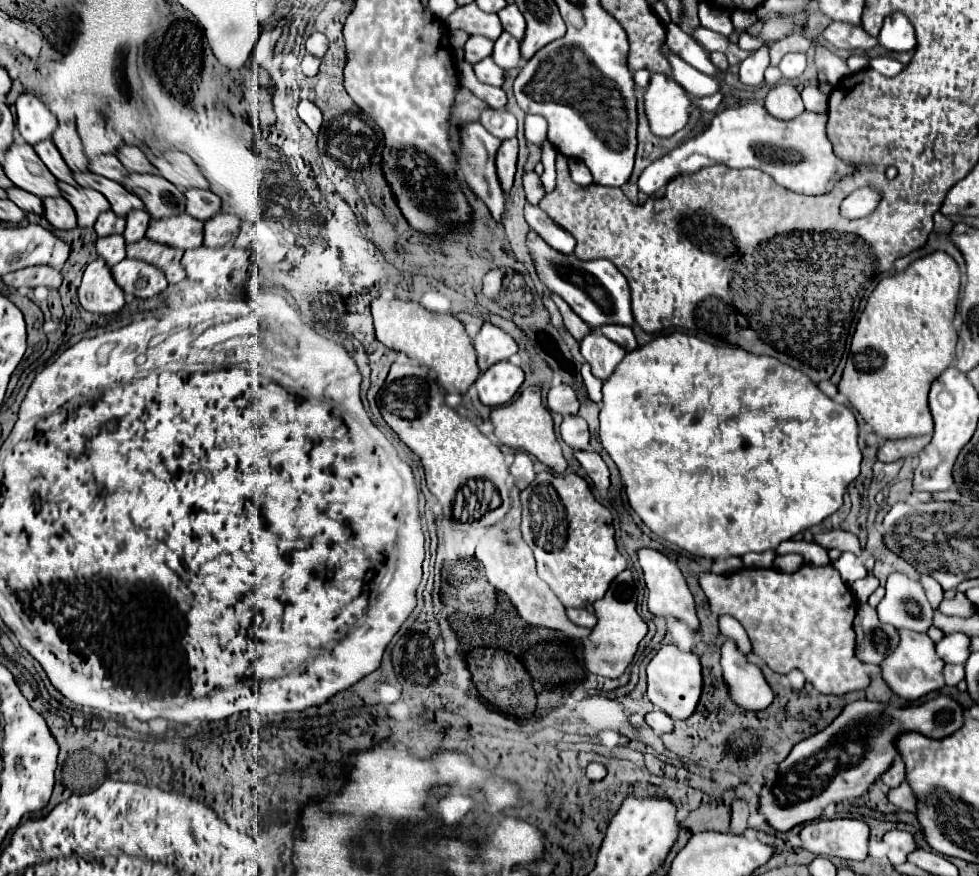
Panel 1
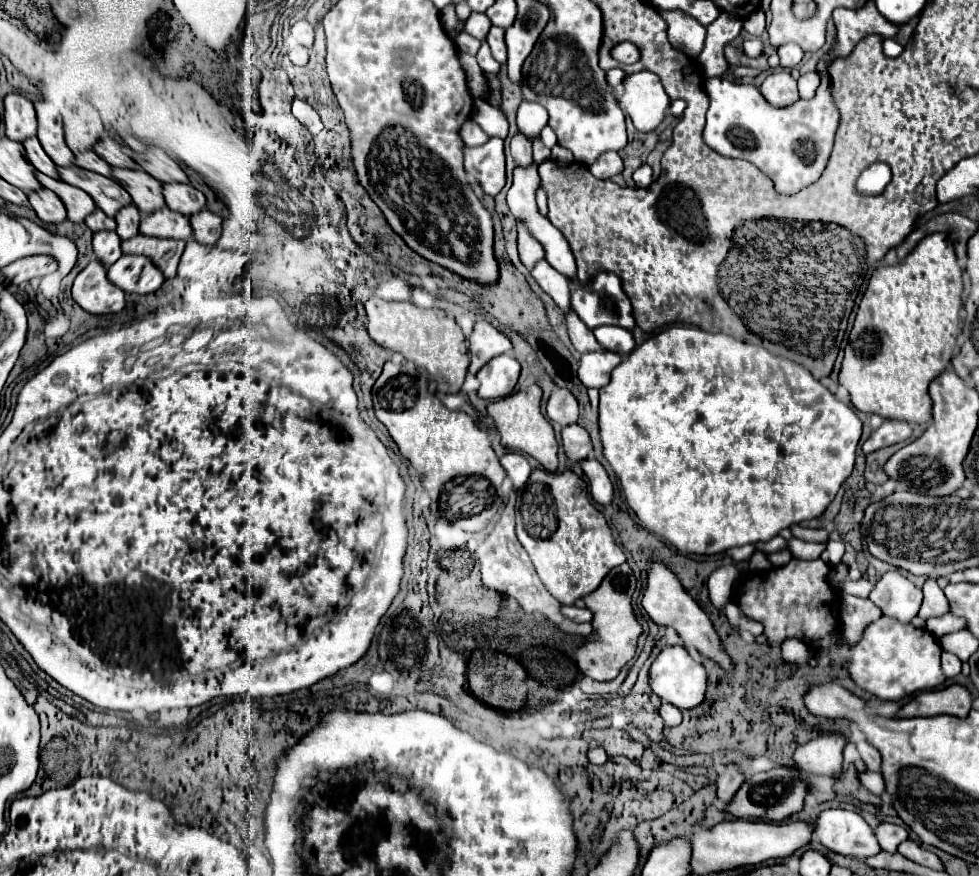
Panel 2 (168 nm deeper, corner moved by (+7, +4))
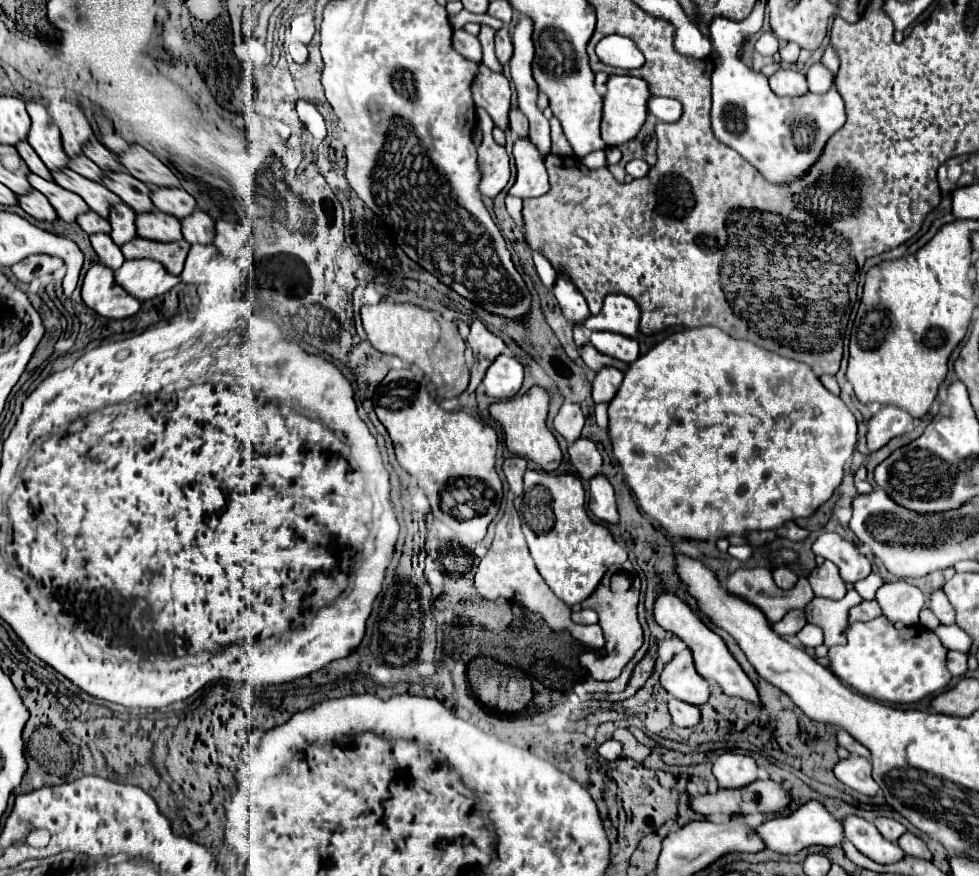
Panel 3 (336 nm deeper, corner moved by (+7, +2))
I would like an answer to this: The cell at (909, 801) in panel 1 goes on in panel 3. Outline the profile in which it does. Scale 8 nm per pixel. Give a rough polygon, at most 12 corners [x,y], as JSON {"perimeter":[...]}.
{"perimeter":[[862,757],[838,761],[834,775],[862,795],[876,795],[872,763]]}

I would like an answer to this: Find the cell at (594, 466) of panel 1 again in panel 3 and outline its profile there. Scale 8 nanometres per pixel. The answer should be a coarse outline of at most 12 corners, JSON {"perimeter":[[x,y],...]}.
{"perimeter":[[604,475],[590,479],[590,511],[618,523],[616,499]]}

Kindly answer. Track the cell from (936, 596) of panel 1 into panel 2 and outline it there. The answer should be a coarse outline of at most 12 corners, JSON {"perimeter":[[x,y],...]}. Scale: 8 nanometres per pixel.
{"perimeter":[[934,579],[922,587],[918,613],[926,621],[950,611],[948,599]]}

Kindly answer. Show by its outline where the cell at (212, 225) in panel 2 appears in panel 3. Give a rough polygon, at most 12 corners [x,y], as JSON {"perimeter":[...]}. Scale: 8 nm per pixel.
{"perimeter":[[198,209],[182,219],[188,243],[210,245],[216,221]]}

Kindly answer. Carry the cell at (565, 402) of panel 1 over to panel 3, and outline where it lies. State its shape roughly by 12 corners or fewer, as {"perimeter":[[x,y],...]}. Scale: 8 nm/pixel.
{"perimeter":[[564,401],[554,429],[574,443],[584,427],[584,413]]}

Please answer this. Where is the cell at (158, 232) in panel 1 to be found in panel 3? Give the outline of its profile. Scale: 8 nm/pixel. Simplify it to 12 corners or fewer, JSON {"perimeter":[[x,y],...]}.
{"perimeter":[[152,211],[136,217],[138,235],[152,241],[180,241],[174,215]]}

